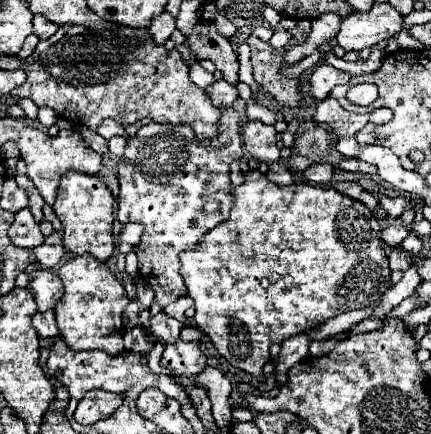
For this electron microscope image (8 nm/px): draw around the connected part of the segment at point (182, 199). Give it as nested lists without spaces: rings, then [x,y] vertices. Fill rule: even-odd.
[[[223,110],[219,120],[219,138],[213,142],[197,142],[193,130],[187,124],[147,124],[133,138],[127,140],[125,154],[121,156],[117,176],[121,192],[117,198],[117,218],[121,222],[141,222],[145,226],[141,244],[135,250],[139,256],[139,272],[155,290],[155,302],[165,308],[169,302],[187,294],[185,282],[179,274],[179,252],[191,250],[203,234],[207,234],[217,224],[229,218],[233,208],[233,182],[229,178],[229,164],[237,158],[243,158],[243,142],[239,134],[239,114],[235,110]]]

